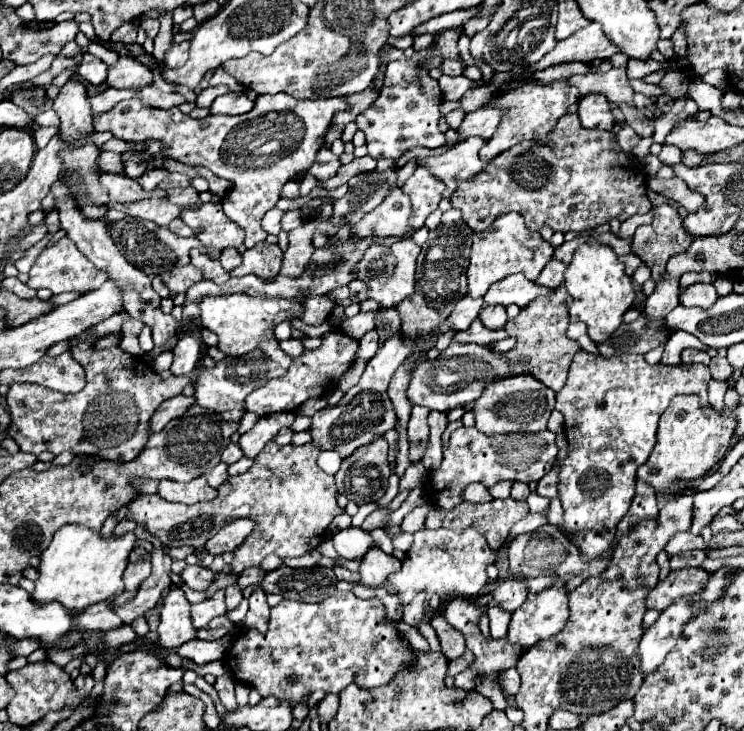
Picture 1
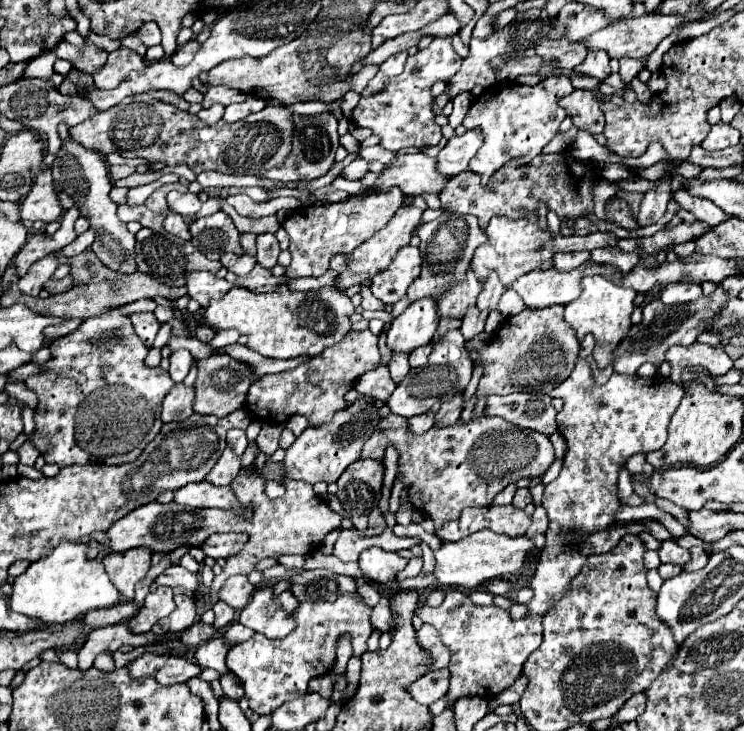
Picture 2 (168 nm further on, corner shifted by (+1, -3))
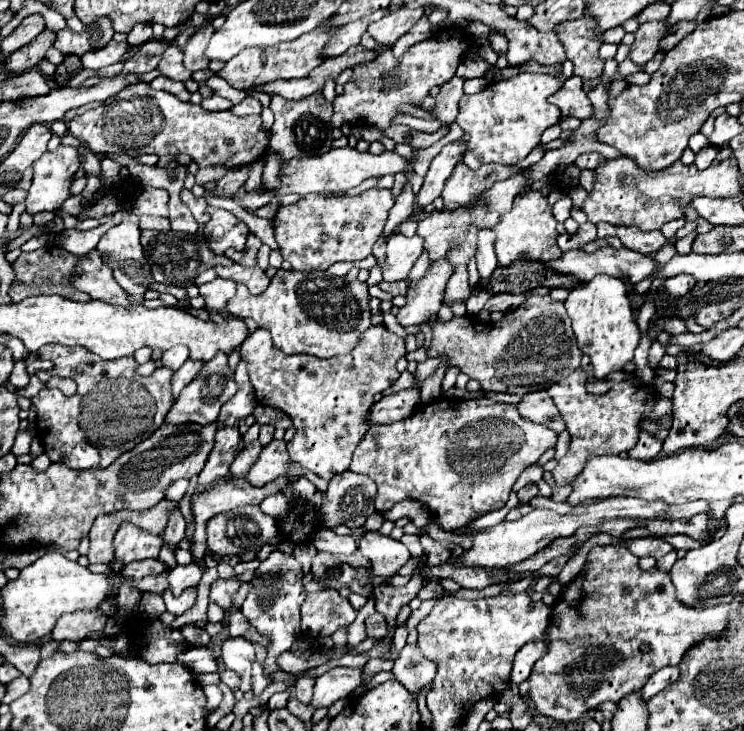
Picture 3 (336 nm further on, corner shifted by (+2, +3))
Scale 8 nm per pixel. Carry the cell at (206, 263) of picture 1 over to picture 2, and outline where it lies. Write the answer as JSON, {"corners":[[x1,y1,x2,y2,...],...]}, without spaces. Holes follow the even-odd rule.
{"corners":[[191,271,187,273,187,291,189,297,195,299,203,309,211,299,221,299,233,285,225,279,215,277,209,271]]}

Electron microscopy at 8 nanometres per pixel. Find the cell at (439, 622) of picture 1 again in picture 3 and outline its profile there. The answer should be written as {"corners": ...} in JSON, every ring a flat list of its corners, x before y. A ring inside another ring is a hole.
{"corners":[[406,645,392,669,398,683,402,683,414,697,432,683,436,675,436,663,428,661,418,645]]}

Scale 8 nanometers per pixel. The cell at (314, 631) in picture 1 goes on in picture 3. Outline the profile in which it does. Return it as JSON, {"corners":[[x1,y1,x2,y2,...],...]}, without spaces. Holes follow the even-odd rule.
{"corners":[[228,637,222,645,222,661,226,669,232,669,242,677,242,691,250,691,250,671,254,661,254,645,246,639]]}

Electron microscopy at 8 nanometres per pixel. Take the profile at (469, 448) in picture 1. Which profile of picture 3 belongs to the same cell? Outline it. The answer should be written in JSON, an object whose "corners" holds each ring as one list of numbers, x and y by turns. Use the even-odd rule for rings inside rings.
{"corners":[[440,397,428,405,420,405,420,411,414,411,408,419,396,421,392,425,370,427,364,439,358,443,348,469,354,473,366,473,376,481,376,511,382,513,404,499,414,499,436,515,442,529,452,531,480,515,504,507,518,475,554,445,556,433,524,419,518,415,514,405,490,401,486,397,470,401,452,401]]}

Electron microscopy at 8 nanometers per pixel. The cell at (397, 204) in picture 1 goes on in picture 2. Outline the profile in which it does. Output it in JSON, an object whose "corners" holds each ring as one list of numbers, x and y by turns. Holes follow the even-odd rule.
{"corners":[[389,189,367,197,349,197,347,201,339,201,339,203,309,205,295,209,293,213,287,215,287,219,293,217,293,221,285,219,281,223,291,237,289,251,293,257,285,275,291,279,323,275,329,269,329,259,333,253,349,255,363,241,367,241,377,231,381,231,391,221,399,205,403,205,403,193,399,189]]}

